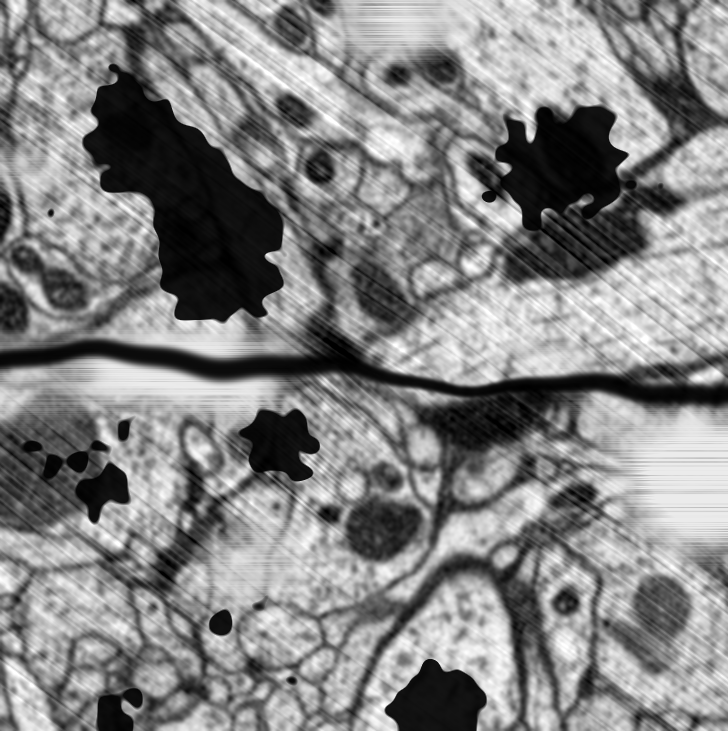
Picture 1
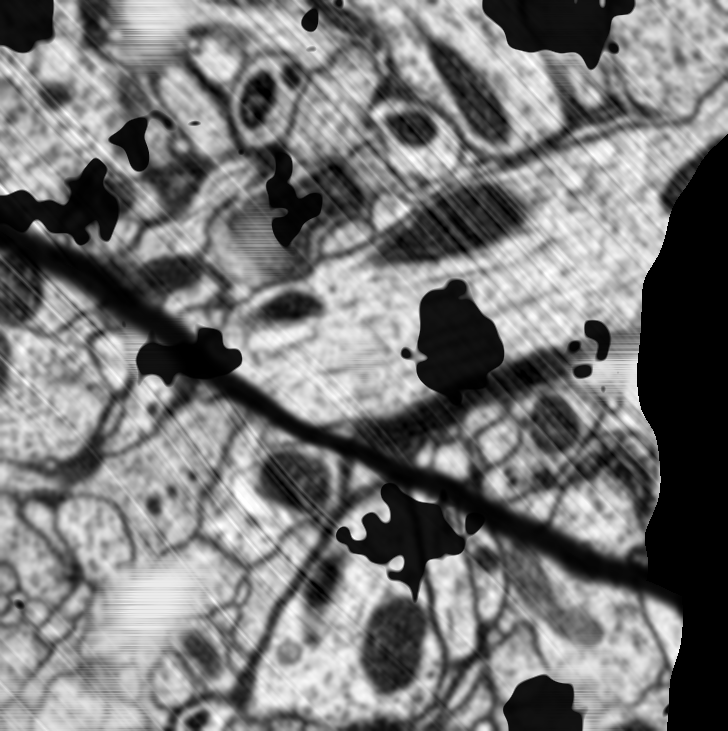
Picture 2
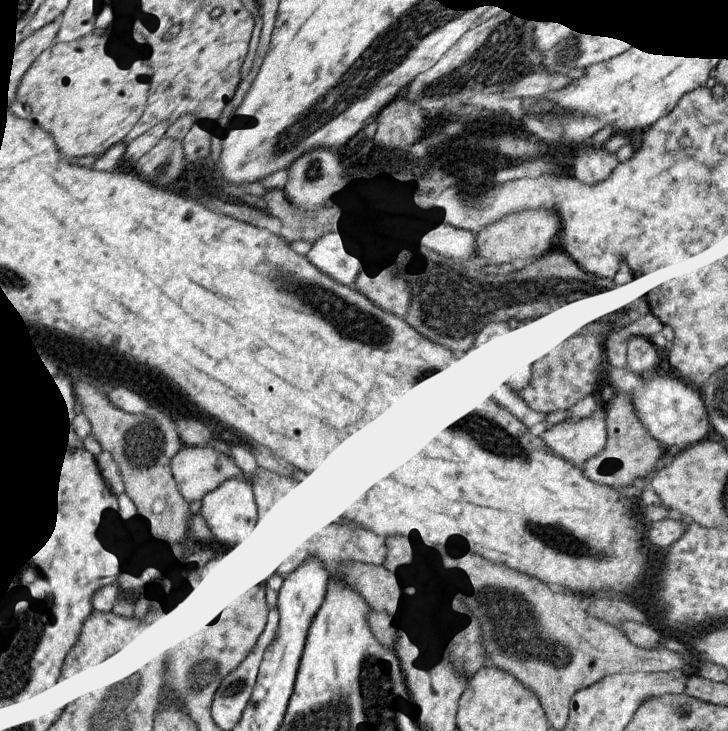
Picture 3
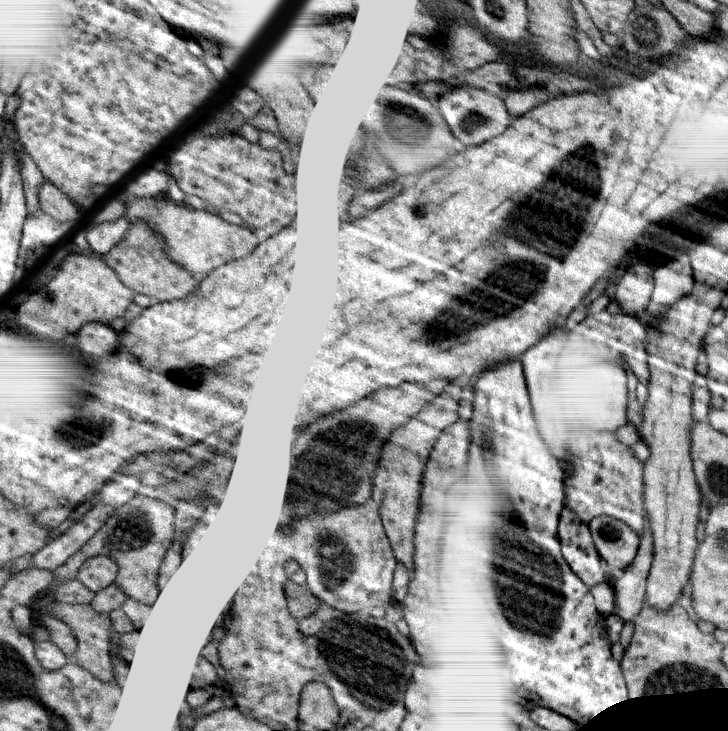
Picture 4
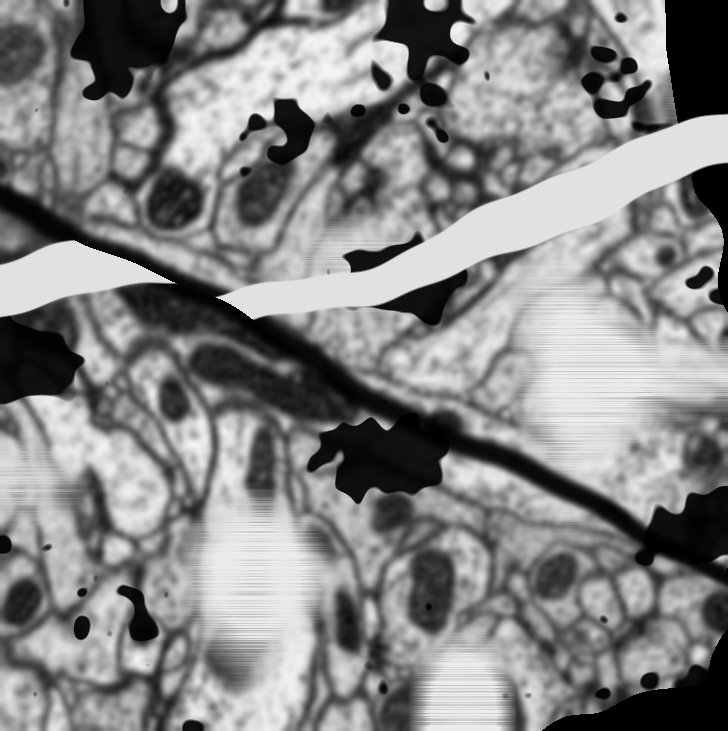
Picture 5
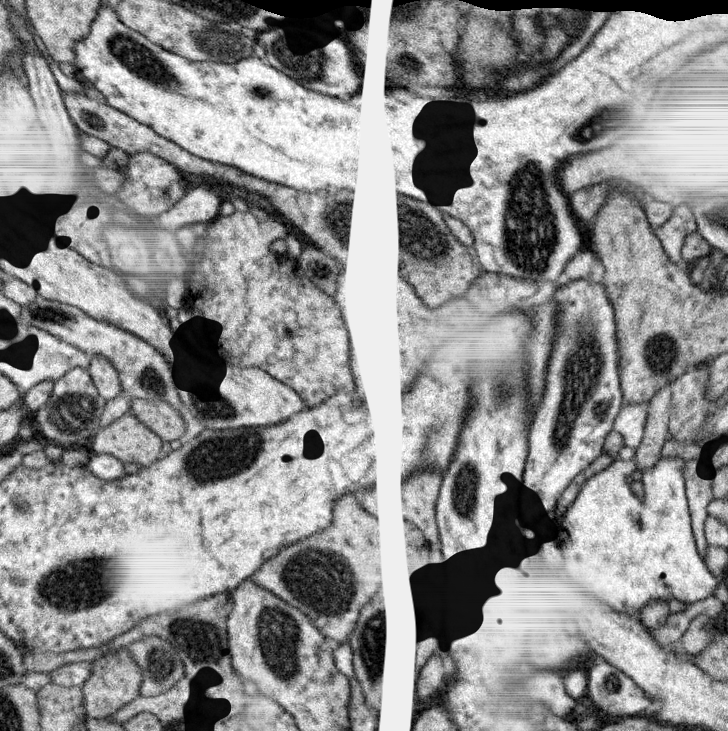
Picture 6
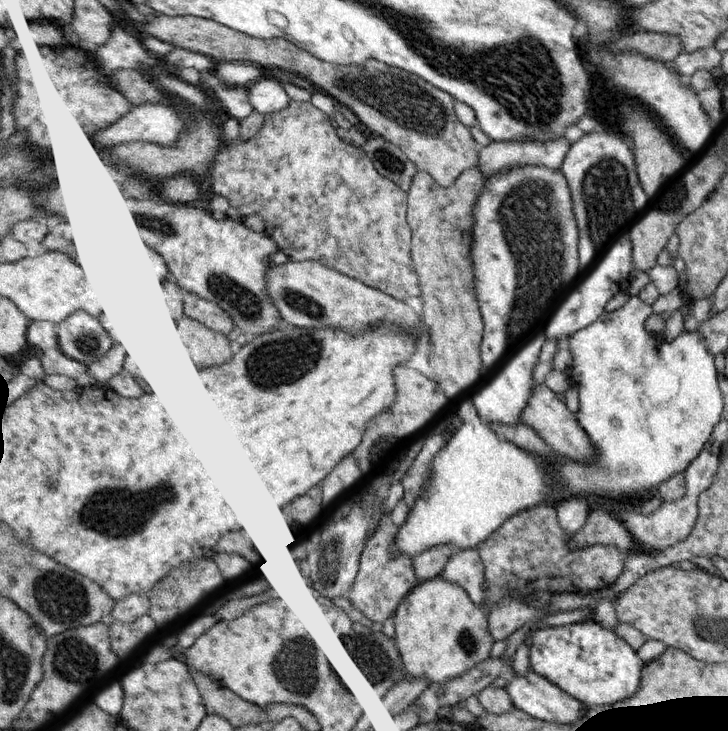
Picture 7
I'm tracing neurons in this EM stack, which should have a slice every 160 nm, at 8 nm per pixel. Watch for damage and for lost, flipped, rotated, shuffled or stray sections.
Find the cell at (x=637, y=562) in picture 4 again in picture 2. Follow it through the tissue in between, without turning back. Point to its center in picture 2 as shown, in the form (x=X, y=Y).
(x=479, y=704)

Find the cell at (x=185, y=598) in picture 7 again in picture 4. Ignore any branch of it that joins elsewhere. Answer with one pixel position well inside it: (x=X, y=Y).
(x=96, y=574)

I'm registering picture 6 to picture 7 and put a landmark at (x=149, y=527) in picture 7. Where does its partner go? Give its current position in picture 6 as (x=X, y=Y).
(x=88, y=604)

